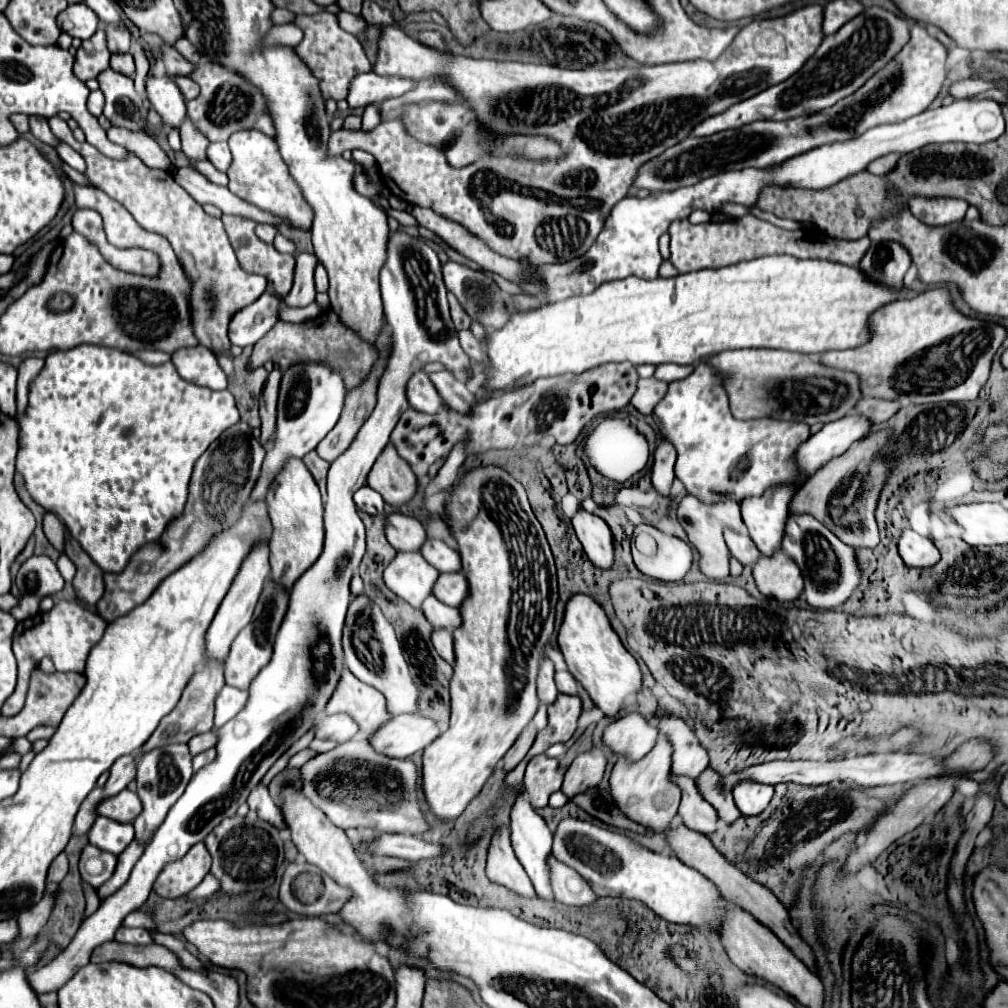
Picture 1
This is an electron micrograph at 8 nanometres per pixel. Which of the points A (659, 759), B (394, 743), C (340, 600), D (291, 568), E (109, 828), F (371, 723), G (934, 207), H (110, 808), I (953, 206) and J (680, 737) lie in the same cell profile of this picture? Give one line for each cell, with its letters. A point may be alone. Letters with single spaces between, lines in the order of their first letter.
A
B
C
D
E
F
G I
H
J

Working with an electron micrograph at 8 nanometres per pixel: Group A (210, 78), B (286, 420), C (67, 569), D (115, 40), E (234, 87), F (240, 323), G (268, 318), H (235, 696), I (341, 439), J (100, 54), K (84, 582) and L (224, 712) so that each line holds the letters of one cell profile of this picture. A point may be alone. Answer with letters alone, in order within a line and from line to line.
A E
B
C
D
F G
H L
I
J
K

